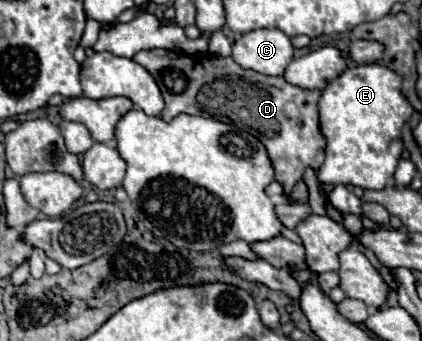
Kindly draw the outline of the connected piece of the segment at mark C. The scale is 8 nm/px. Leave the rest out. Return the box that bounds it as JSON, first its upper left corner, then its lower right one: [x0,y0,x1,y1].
[233,28,295,76]

